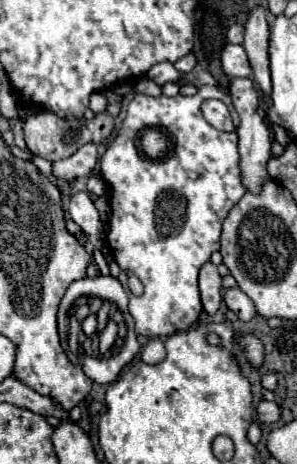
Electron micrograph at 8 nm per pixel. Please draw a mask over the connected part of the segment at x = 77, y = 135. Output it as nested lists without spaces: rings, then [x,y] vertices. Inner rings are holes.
[[[43,110],[39,114],[33,114],[31,118],[25,118],[23,132],[25,132],[27,148],[35,156],[41,156],[49,162],[55,162],[55,160],[69,158],[83,144],[89,144],[89,142],[101,144],[103,140],[107,140],[113,132],[113,118],[109,116],[109,112],[103,112],[103,114],[97,114],[93,120],[63,120],[63,118],[55,116],[53,112]]]

